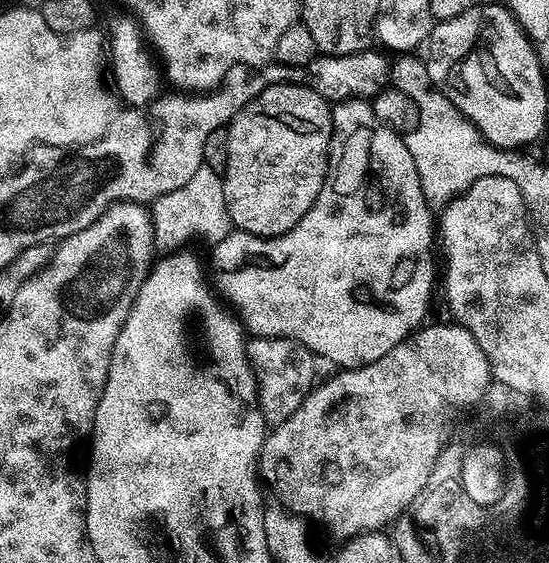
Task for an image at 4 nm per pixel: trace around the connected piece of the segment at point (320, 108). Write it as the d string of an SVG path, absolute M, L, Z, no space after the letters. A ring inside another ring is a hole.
M270 85L226 126L229 155L222 173L225 203L236 230L258 237L289 231L313 207L331 157L332 106L304 85Z

